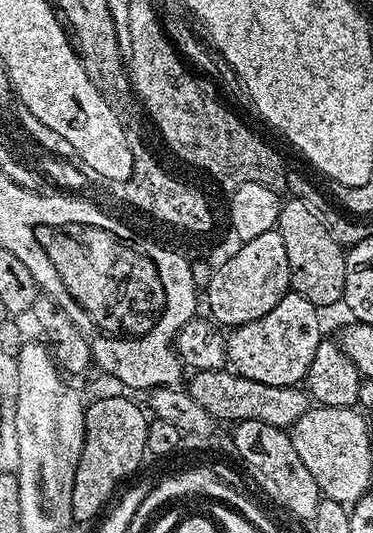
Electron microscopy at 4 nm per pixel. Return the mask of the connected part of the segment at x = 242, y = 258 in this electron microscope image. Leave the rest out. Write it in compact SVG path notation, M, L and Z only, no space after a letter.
M273 229L261 233L259 237L245 239L240 248L217 269L208 283L207 314L221 328L241 327L258 317L266 317L284 295L289 294L290 264L286 262L286 244L280 232Z

